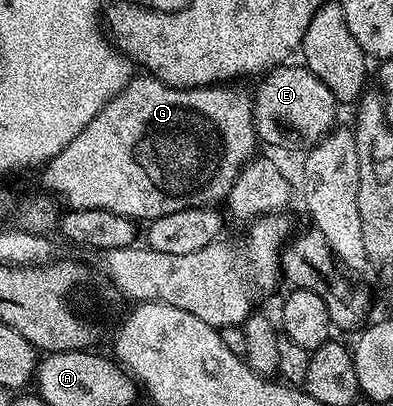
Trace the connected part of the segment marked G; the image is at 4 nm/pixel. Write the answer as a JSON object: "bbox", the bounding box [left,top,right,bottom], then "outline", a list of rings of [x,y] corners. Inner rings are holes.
{"bbox":[40,73,258,221],"outline":[[[144,73],[141,74],[141,79],[139,77],[133,77],[132,80],[126,85],[126,89],[122,89],[122,93],[118,93],[110,102],[107,103],[102,110],[94,117],[94,121],[90,121],[90,125],[86,125],[86,129],[82,129],[82,133],[78,133],[78,137],[74,137],[74,141],[70,141],[70,145],[66,145],[66,149],[62,149],[58,152],[53,159],[49,159],[47,163],[43,164],[42,171],[44,171],[44,176],[41,177],[40,183],[45,192],[51,193],[53,196],[62,198],[68,202],[67,206],[72,209],[106,209],[110,213],[118,213],[122,217],[133,221],[151,221],[157,219],[158,217],[166,217],[166,213],[174,213],[175,211],[181,211],[182,209],[194,209],[195,207],[210,207],[219,204],[219,199],[224,199],[227,197],[231,191],[237,186],[240,172],[245,163],[249,162],[253,158],[254,152],[252,150],[258,147],[258,136],[256,133],[256,128],[252,125],[252,95],[249,92],[244,92],[242,88],[236,87],[240,85],[213,85],[211,87],[171,87],[166,85],[160,79],[154,79],[151,75]]]}

